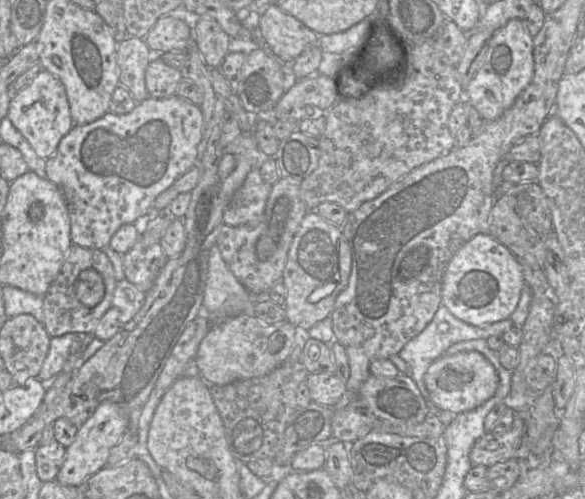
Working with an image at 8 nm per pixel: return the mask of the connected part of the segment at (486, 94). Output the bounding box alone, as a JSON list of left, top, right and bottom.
[465,19,533,121]

